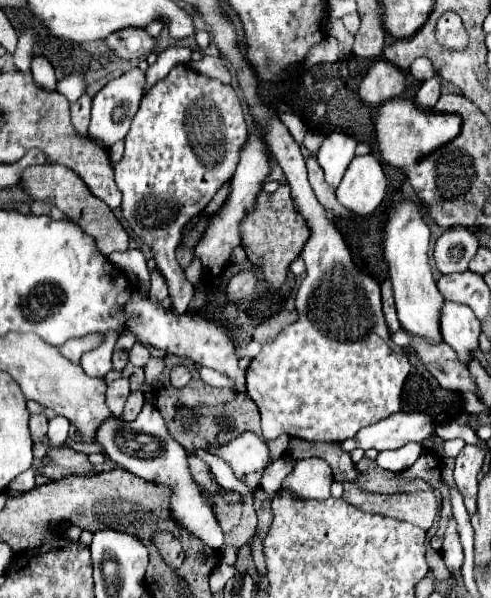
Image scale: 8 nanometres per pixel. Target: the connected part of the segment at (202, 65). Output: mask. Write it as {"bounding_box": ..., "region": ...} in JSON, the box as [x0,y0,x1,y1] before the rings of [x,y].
{"bounding_box":[189,55,231,83],"region":[[[205,55],[201,61],[197,63],[189,63],[189,67],[193,67],[197,73],[211,77],[211,79],[219,79],[223,83],[231,83],[231,75],[225,67],[225,63],[221,61],[221,57],[213,57],[213,55]]]}

